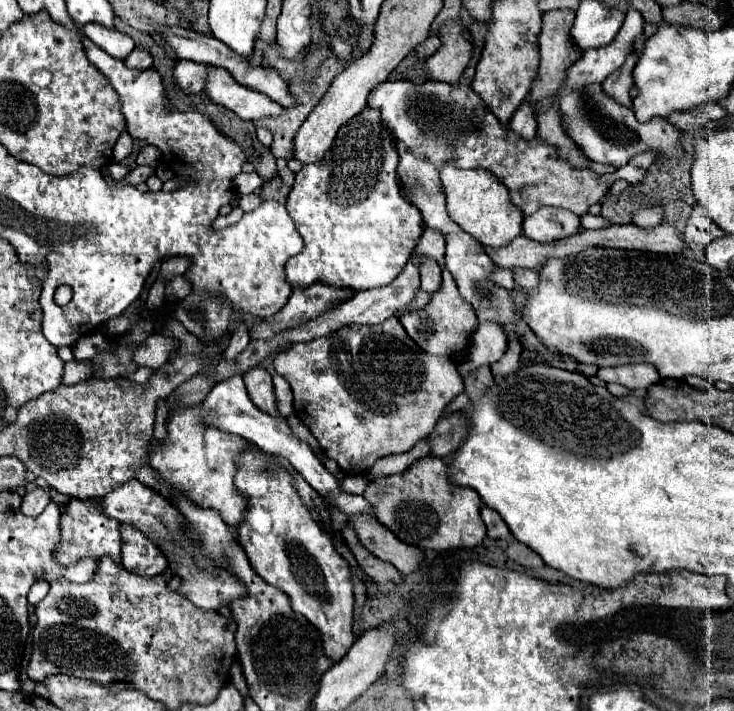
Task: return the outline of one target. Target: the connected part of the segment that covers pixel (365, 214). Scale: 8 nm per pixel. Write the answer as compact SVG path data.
M364 108L338 130L336 140L322 162L304 166L296 174L292 190L288 194L286 210L304 240L304 248L284 266L286 280L292 288L306 288L310 284L322 282L326 286L350 288L354 292L360 292L386 286L402 272L412 248L422 236L424 222L420 210L406 198L402 198L396 166L396 142L388 128L382 124L380 112L376 108Z

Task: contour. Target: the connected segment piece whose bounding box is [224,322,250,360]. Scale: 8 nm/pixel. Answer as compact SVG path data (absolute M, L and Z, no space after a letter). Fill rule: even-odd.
M236 322L236 330L234 330L232 338L230 338L230 344L228 344L224 356L230 358L230 360L236 358L248 346L248 342L250 342L250 338L248 338L248 332L244 328L244 322Z

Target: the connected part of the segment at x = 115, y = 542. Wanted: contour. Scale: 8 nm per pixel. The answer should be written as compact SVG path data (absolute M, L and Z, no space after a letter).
M72 500L66 506L66 512L60 516L62 526L62 544L56 552L56 560L60 564L72 564L78 558L100 558L100 556L112 556L116 562L120 560L120 532L118 522L104 516L100 510L98 500Z

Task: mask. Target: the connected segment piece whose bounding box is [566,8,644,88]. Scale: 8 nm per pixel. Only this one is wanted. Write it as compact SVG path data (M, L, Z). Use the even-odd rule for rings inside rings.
M628 8L626 20L618 36L608 46L584 50L582 58L574 66L570 66L570 74L566 76L566 88L584 86L592 82L604 82L608 74L612 74L624 64L634 38L642 32L642 26L644 26L642 14L634 8Z

